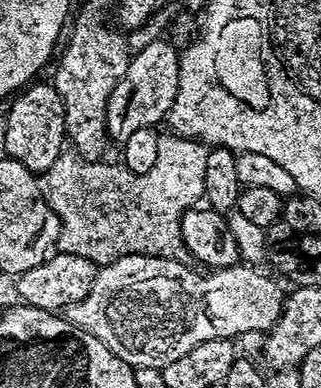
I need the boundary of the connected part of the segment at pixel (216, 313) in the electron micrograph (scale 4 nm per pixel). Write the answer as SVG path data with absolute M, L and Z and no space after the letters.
M122 256L121 259L113 261L112 264L105 264L102 265L96 271L95 273L95 281L91 284L91 289L89 290L89 294L86 298L83 300L79 300L76 304L71 305L69 309L69 316L70 319L74 320L75 324L78 326L78 328L84 328L86 332L89 334L93 334L93 338L97 338L99 341L101 341L102 344L106 346L107 349L109 349L110 352L113 354L117 354L117 358L121 358L123 360L123 363L131 365L132 368L157 368L157 369L164 369L167 367L168 364L172 364L173 362L177 362L177 358L181 358L185 354L189 354L192 352L193 349L197 345L199 345L201 342L209 342L210 340L222 340L224 342L230 341L230 336L239 336L242 334L242 332L257 332L256 334L263 334L266 332L268 328L271 327L271 325L274 324L279 318L279 313L282 310L283 302L284 302L284 289L279 289L277 285L274 284L273 281L270 280L267 276L262 276L261 273L258 272L259 268L255 266L232 266L229 268L217 268L214 270L200 270L198 267L190 268L190 263L184 262L182 260L167 260L164 256Z

